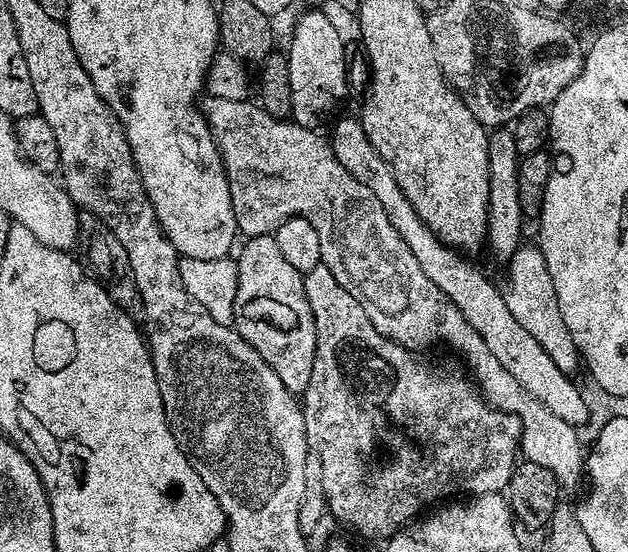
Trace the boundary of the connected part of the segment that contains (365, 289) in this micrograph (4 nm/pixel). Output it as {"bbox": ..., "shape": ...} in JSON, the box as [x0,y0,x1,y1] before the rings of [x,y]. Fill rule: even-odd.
{"bbox":[200,96,586,487],"shape":[[[207,96],[201,102],[200,108],[222,156],[228,191],[232,199],[232,211],[238,224],[238,233],[244,235],[243,238],[273,235],[289,217],[308,219],[308,223],[316,227],[316,235],[320,235],[322,264],[328,267],[328,271],[335,273],[336,283],[346,285],[348,282],[348,295],[352,295],[356,303],[360,303],[374,333],[380,333],[411,351],[426,349],[436,341],[443,341],[448,348],[455,349],[462,356],[463,363],[470,368],[469,376],[480,390],[483,400],[495,410],[499,409],[499,414],[511,413],[518,418],[521,456],[532,463],[540,463],[540,467],[548,467],[548,471],[556,475],[559,486],[566,487],[576,484],[580,479],[583,480],[586,453],[584,445],[582,449],[581,439],[578,438],[579,430],[564,423],[564,419],[552,415],[552,411],[548,411],[548,407],[544,407],[540,399],[528,395],[528,391],[524,391],[524,387],[520,387],[520,383],[516,383],[516,379],[512,379],[512,375],[504,371],[504,367],[497,361],[496,355],[488,351],[488,343],[480,339],[472,323],[468,323],[468,319],[460,315],[450,298],[442,294],[440,287],[436,287],[436,283],[432,283],[432,279],[424,275],[424,267],[420,267],[408,243],[404,243],[396,227],[392,227],[376,195],[342,166],[325,136],[322,138],[314,129],[305,129],[293,119],[268,115],[268,111],[264,111],[261,104],[250,99],[237,101]],[[341,253],[350,257],[350,266],[346,269],[347,278],[334,262],[334,257],[340,256]]]}

